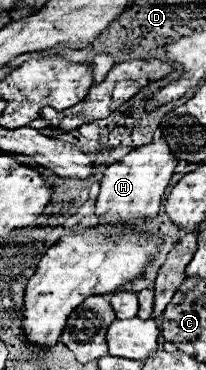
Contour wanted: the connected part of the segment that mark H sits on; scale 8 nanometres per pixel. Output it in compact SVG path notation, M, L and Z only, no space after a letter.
M164 137L148 145L134 147L122 161L108 165L100 181L100 195L96 199L96 215L100 215L100 223L136 223L138 219L156 217L176 165L178 159L168 149Z

